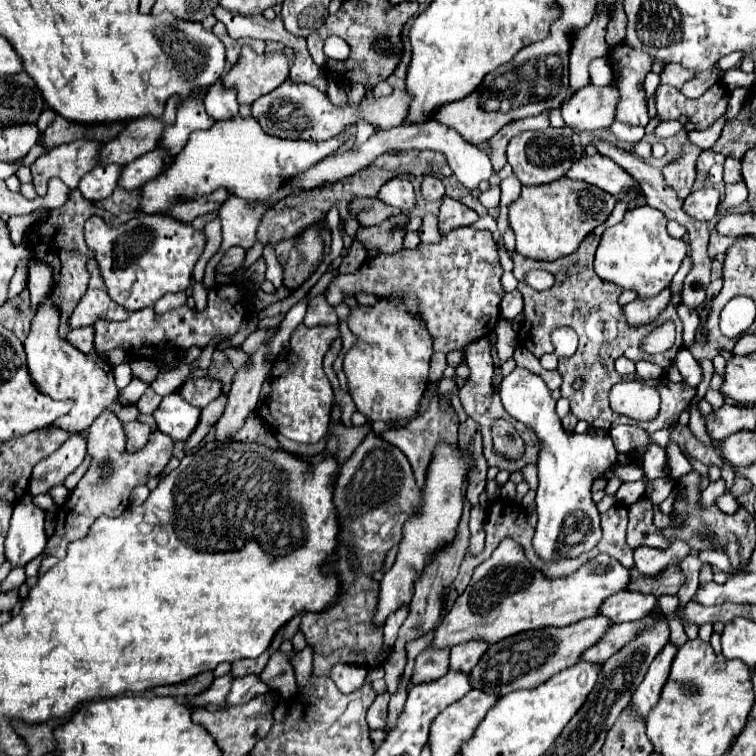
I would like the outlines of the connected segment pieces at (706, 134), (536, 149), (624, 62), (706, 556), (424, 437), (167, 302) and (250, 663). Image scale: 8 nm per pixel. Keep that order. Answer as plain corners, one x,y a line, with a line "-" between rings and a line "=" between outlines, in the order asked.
722,114
722,118
716,120
710,128
706,128
706,130
690,130
690,132
688,132
688,140
694,142
696,146
700,146
702,150
708,150
708,148
718,140
724,122
726,122
726,116
=
568,126
562,128
546,128
538,132
522,132
514,136
508,144
508,164
512,166
514,174
524,186
530,184
548,184
566,174
566,170
572,166
574,160
578,160
584,152
584,146
580,142
578,132
574,132
=
620,42
610,48
608,60
620,90
616,120
630,126
646,126
650,116
646,108
644,78
650,72
652,58
648,58
648,54
640,54
640,50
632,50
626,42
=
704,550
704,554
700,554
698,558
700,558
702,562
706,562
706,564
710,564
710,566
716,568
716,570
724,570
724,572
728,572
728,574
736,574
736,572
732,572
732,568
730,568
728,554
722,554
722,550
=
434,384
434,392
432,392
432,396
430,396
430,404
428,404
426,412
424,412
420,418
412,420
412,422
410,422
408,426
404,426
404,428
394,428
394,430
382,432
382,438
384,438
384,440
388,438
390,444
398,446
398,448
406,454
406,458
408,458
410,464
412,464
416,482
418,482
418,486
422,488
422,486
424,486
424,478
426,478
426,468
428,468
428,464
430,464
434,446
436,446
438,442
448,442
448,444
456,444
456,442
458,442
458,416
456,416
456,412
454,412
452,406
444,406
444,408
440,406
438,386
=
176,292
176,294
166,294
166,296
162,296
156,304
154,304
154,308
156,308
156,314
164,314
164,312
168,312
168,310
172,310
172,308
178,308
178,306
184,306
186,304
186,294
184,292
=
264,652
262,656
258,656
256,660
236,660
232,662
232,678
242,678
248,674
260,674
262,668
268,662
268,652

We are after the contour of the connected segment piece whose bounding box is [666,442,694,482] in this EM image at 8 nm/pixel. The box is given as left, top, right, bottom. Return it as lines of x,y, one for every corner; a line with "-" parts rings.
669,442
666,447
668,476
672,482
678,482
684,474
690,474
694,468
692,464
688,462
686,456
682,456
680,448
676,444

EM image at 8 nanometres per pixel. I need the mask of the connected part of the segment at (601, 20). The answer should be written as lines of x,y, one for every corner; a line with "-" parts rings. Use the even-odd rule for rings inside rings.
598,4
594,20
580,30
572,40
570,52
570,92
580,90
590,84
588,64
594,58
602,58
608,52
608,44
604,40
608,26
608,12
604,4

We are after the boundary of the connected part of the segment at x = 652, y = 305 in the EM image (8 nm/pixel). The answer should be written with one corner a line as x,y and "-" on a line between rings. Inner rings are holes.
666,286
656,298
636,298
634,302
624,306
624,316
628,324
642,326
646,322
652,322
658,318
658,314
668,306
670,302
670,286

